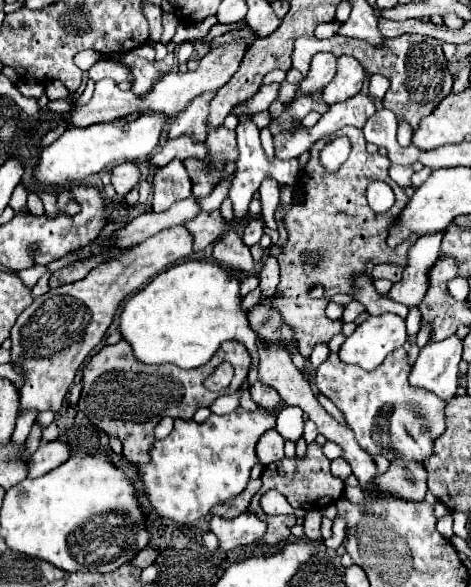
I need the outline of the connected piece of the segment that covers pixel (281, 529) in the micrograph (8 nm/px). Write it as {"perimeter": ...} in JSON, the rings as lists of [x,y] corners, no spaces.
{"perimeter":[[[257,494],[251,500],[249,508],[247,508],[247,512],[255,514],[259,520],[263,520],[267,524],[267,532],[263,534],[261,540],[257,540],[257,544],[267,544],[267,546],[281,546],[281,544],[285,544],[291,538],[291,526],[295,524],[293,522],[295,516],[267,516],[259,508],[259,498],[261,498],[261,494]]]}

